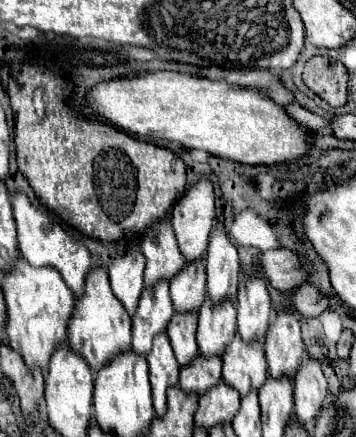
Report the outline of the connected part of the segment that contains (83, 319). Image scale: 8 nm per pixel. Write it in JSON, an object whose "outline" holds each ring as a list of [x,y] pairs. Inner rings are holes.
{"outline":[[[96,266],[88,272],[84,294],[76,298],[74,312],[68,320],[66,332],[68,332],[68,342],[72,344],[72,348],[76,348],[88,360],[88,366],[94,370],[104,366],[118,352],[128,350],[132,346],[132,320],[124,304],[112,292],[106,268]]]}

